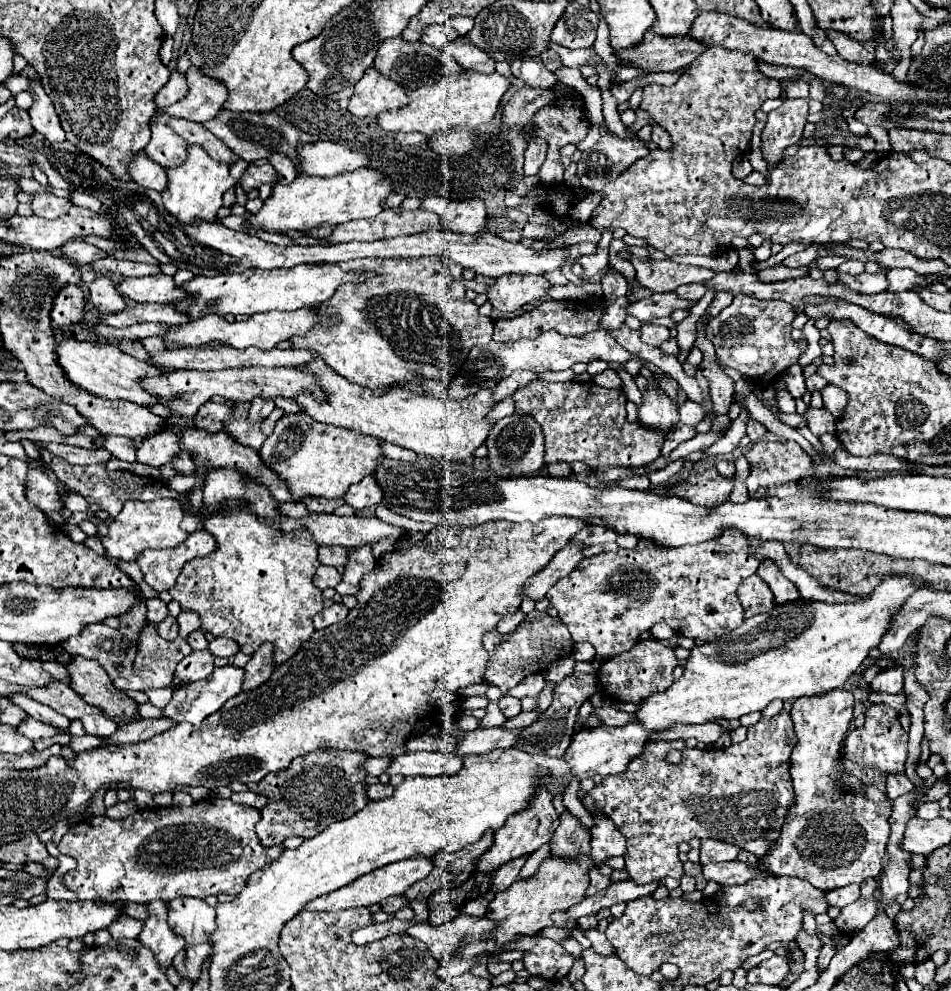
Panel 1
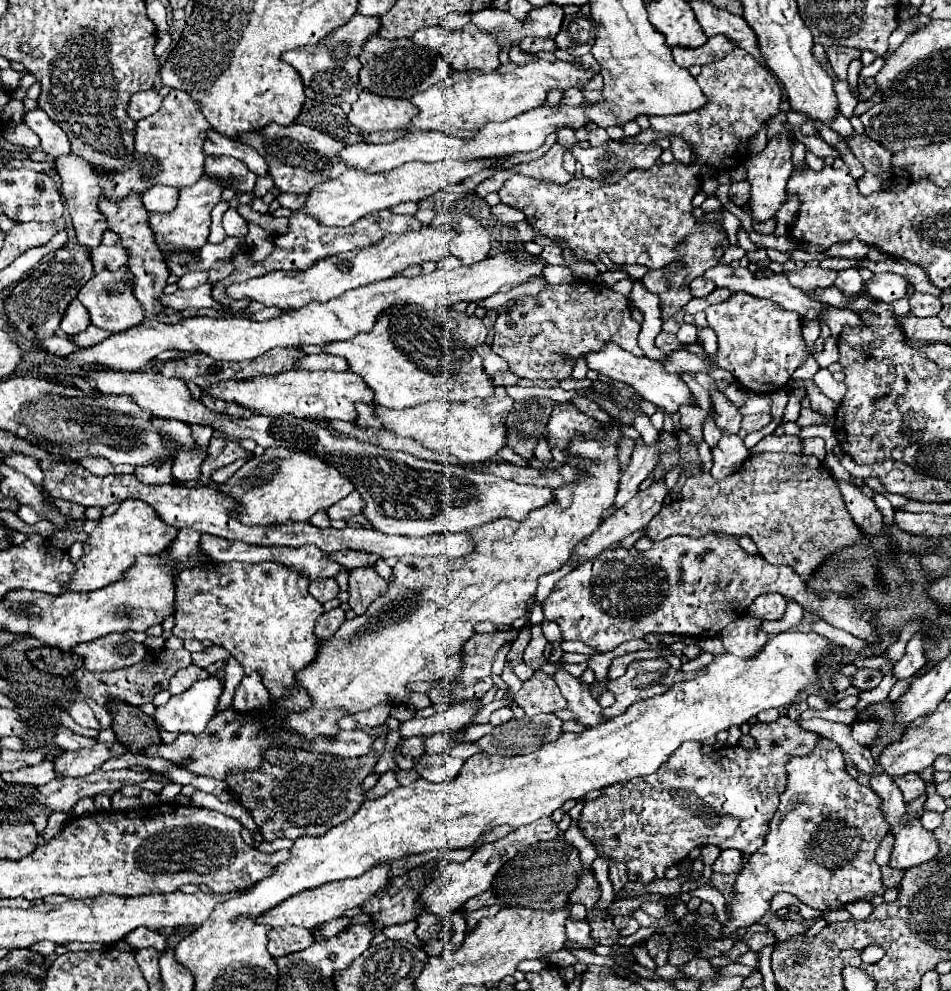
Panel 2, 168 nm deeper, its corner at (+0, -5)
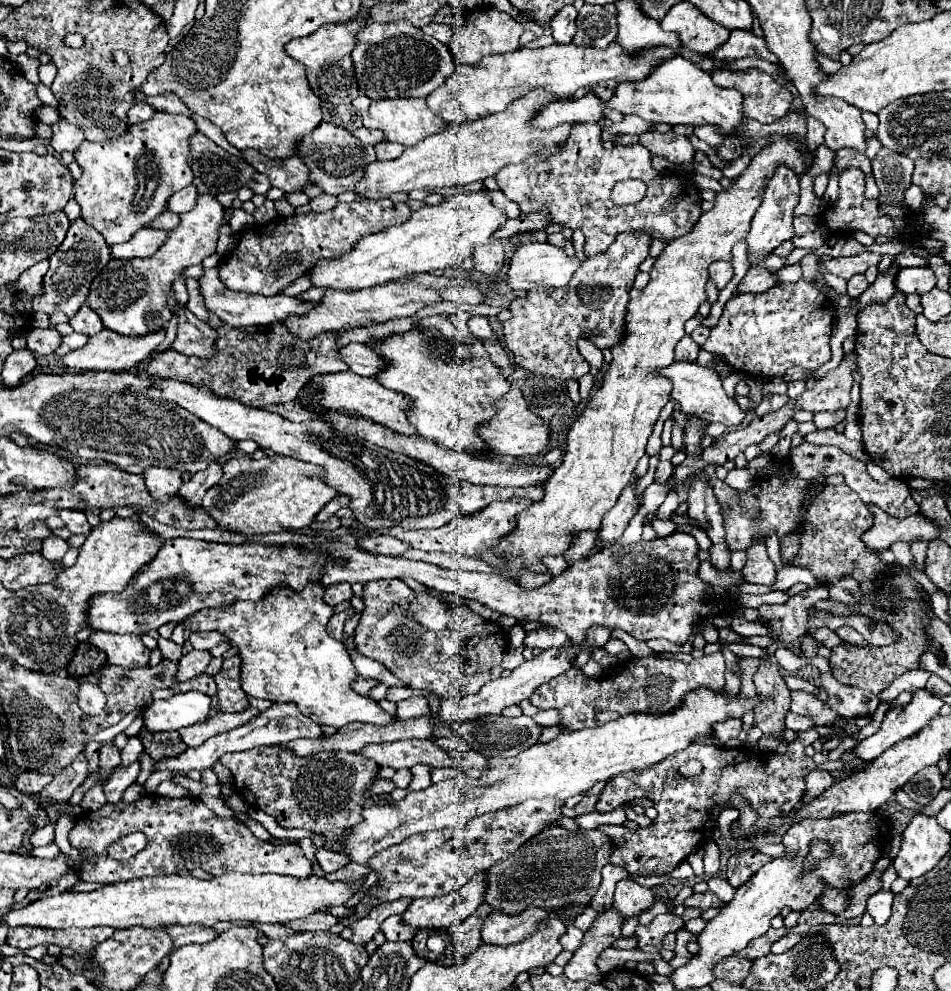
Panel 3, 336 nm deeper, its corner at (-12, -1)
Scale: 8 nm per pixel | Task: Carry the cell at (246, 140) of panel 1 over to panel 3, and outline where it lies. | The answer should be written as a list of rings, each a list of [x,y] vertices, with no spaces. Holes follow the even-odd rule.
[[[319,123],[319,127],[305,135],[297,143],[297,157],[307,165],[311,183],[319,185],[329,195],[341,195],[345,191],[353,191],[357,185],[357,179],[365,175],[367,161],[375,161],[375,149],[369,145],[363,145],[357,137],[353,137],[347,129],[331,125],[331,123]]]

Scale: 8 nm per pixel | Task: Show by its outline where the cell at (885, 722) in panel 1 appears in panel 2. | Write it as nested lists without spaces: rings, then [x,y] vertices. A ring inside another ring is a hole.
[[[855,721],[851,725],[853,729],[853,739],[857,739],[861,745],[869,747],[875,741],[875,733],[877,733],[877,723],[875,721]]]

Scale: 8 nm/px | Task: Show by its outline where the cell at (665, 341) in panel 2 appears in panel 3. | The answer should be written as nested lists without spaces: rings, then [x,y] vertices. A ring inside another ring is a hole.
[[[691,335],[681,337],[681,341],[675,347],[675,359],[677,361],[695,361],[699,353],[699,345],[691,339]]]

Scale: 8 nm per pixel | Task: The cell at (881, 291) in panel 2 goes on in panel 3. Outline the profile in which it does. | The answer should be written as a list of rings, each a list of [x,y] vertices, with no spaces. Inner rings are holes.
[[[927,267],[899,269],[899,273],[895,275],[895,287],[903,295],[909,295],[909,293],[923,295],[935,287],[935,275]]]

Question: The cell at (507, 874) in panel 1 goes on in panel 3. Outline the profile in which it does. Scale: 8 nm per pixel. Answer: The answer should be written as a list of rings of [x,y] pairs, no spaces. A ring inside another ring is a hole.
[[[481,903],[473,915],[469,915],[467,919],[463,919],[463,923],[455,925],[455,927],[449,931],[453,943],[457,945],[457,955],[459,955],[461,959],[471,951],[471,947],[479,947],[479,945],[481,945],[479,929],[481,929],[481,925],[483,925],[483,919],[485,919],[491,911],[493,911],[493,909],[489,907],[489,903]]]

